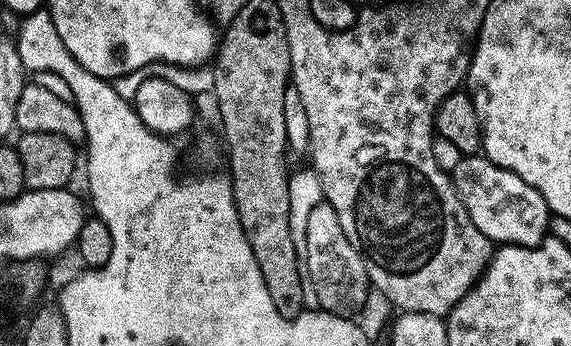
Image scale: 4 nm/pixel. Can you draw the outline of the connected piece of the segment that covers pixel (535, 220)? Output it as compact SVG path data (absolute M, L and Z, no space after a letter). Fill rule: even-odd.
M466 154L452 173L452 179L476 230L495 245L519 244L531 248L547 239L552 213L546 199L540 190L528 186L524 178L512 174L512 170L496 166L484 154Z

